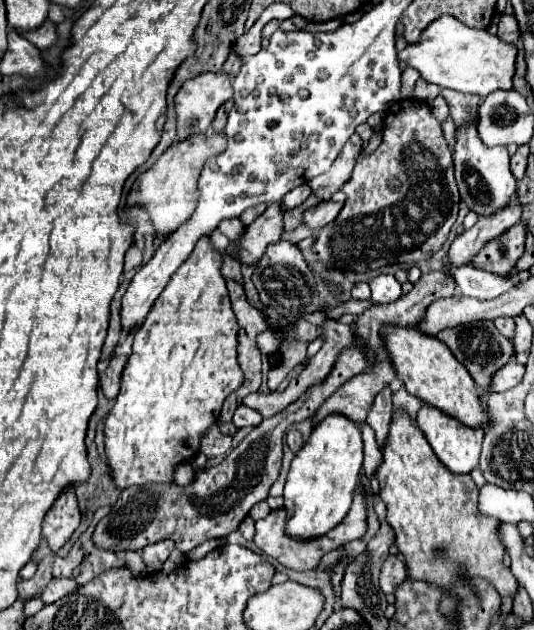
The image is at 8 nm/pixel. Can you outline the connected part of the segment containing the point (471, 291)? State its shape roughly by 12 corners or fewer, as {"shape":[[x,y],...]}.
{"shape":[[474,265],[454,269],[464,295],[494,299],[518,283]]}

